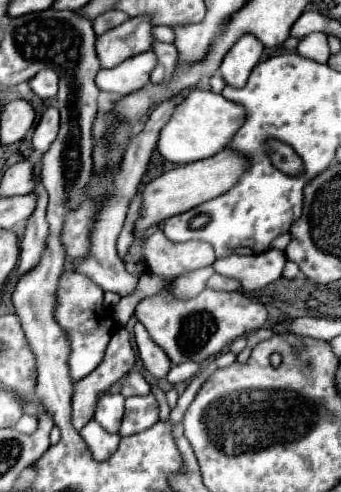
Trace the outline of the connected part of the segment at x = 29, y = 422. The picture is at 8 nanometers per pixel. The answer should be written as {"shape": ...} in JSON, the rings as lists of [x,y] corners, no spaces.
{"shape":[[[24,415],[16,425],[16,429],[22,431],[22,433],[34,433],[36,427],[38,427],[38,419],[32,417],[32,415]]]}

